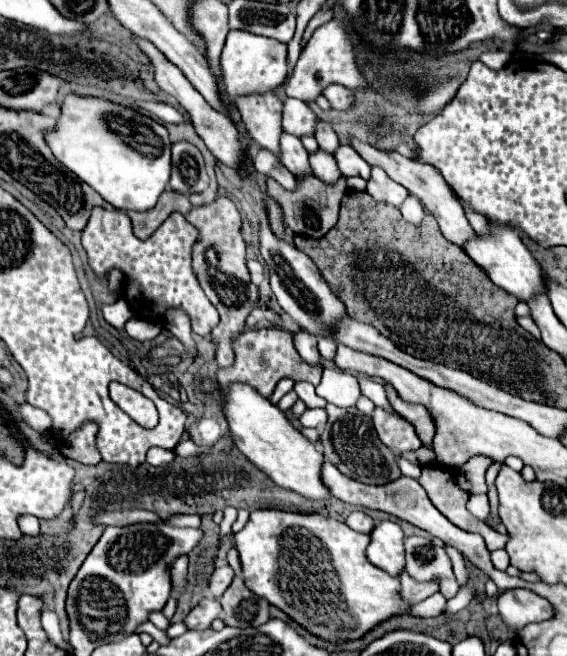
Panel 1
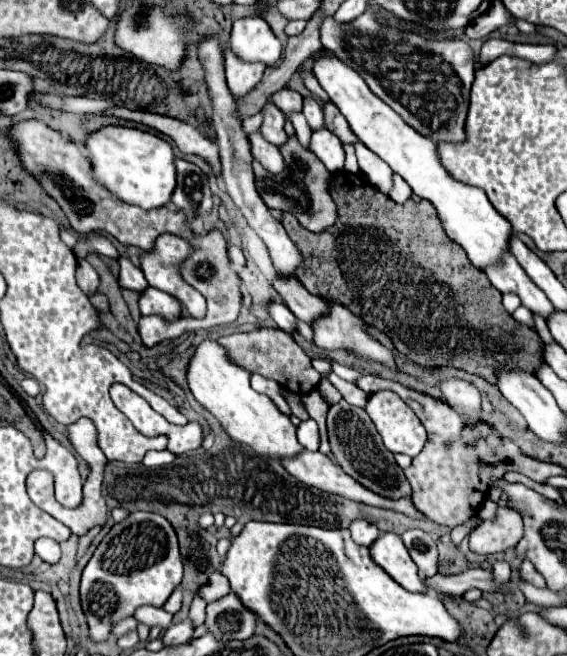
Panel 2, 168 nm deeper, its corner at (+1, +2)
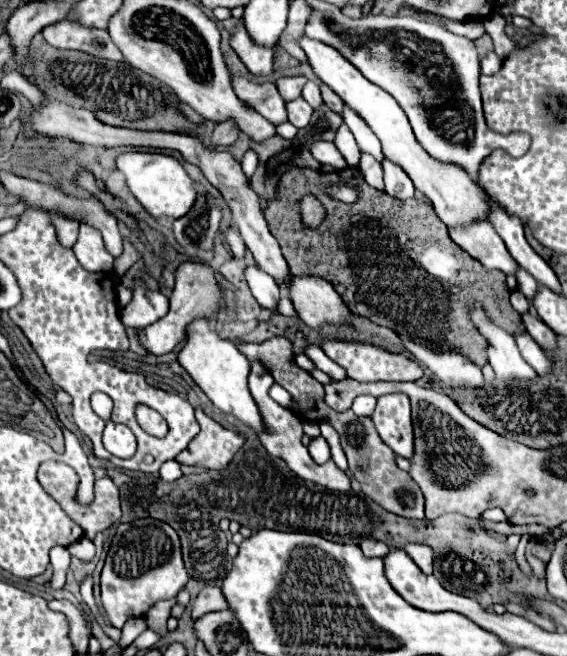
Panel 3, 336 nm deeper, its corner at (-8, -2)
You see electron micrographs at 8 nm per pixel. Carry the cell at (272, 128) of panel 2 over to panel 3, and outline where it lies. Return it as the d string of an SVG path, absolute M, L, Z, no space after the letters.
M232 77L232 85L240 101L252 105L252 109L266 117L272 125L288 121L286 105L282 103L282 97L274 83L252 83L244 77Z

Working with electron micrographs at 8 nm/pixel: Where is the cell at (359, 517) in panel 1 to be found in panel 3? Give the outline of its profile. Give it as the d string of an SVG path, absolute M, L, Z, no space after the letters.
M364 539L360 543L360 549L364 551L366 557L384 557L390 551L384 541L372 541L372 539Z

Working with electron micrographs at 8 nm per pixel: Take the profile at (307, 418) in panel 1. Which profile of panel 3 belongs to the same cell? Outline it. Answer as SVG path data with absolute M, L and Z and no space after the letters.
M322 435L310 441L308 451L316 463L326 463L330 459L330 445L326 443L326 439Z

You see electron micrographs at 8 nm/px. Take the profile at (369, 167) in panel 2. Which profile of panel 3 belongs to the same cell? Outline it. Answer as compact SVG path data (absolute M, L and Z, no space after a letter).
M344 107L344 115L342 115L342 117L344 117L344 123L350 127L350 131L354 133L360 151L372 155L378 163L382 163L382 161L384 161L384 155L382 155L382 151L380 151L380 141L378 141L376 135L370 131L370 127L364 125L364 121L360 121L360 117L358 117L352 109L348 109L348 107Z

